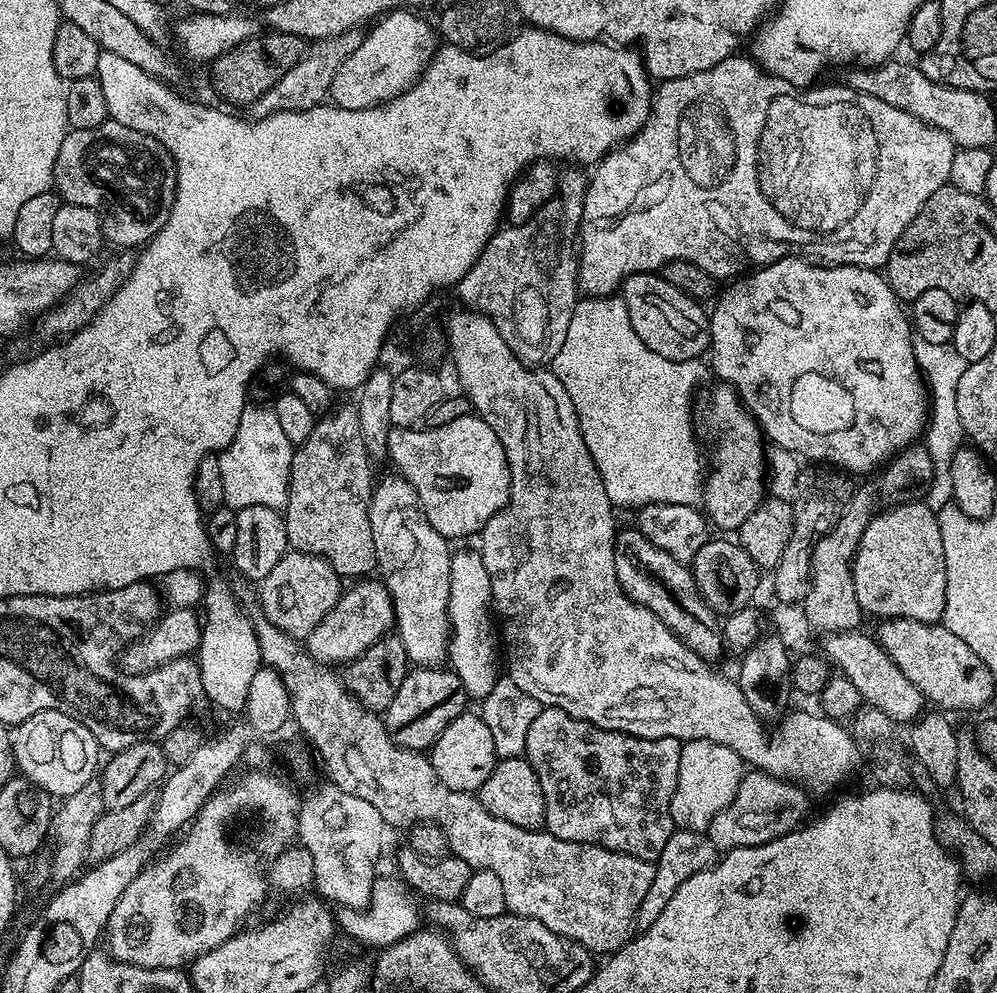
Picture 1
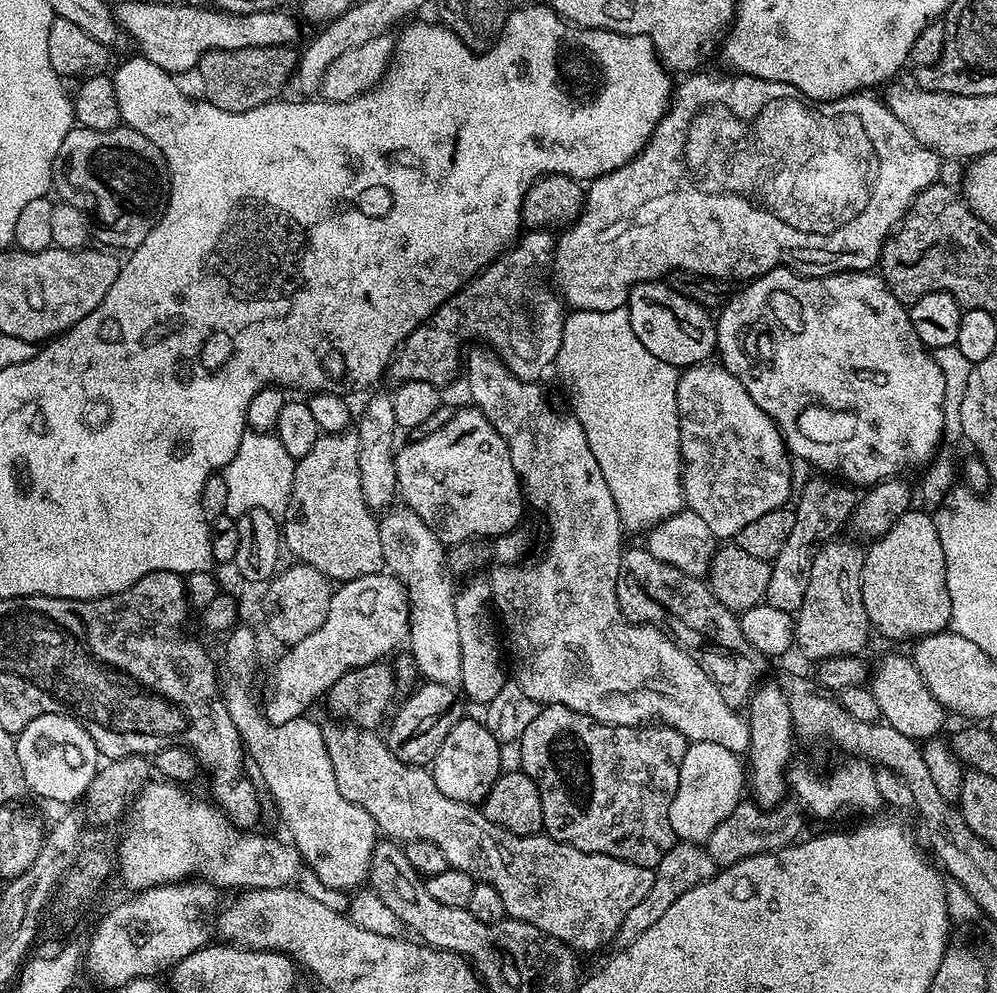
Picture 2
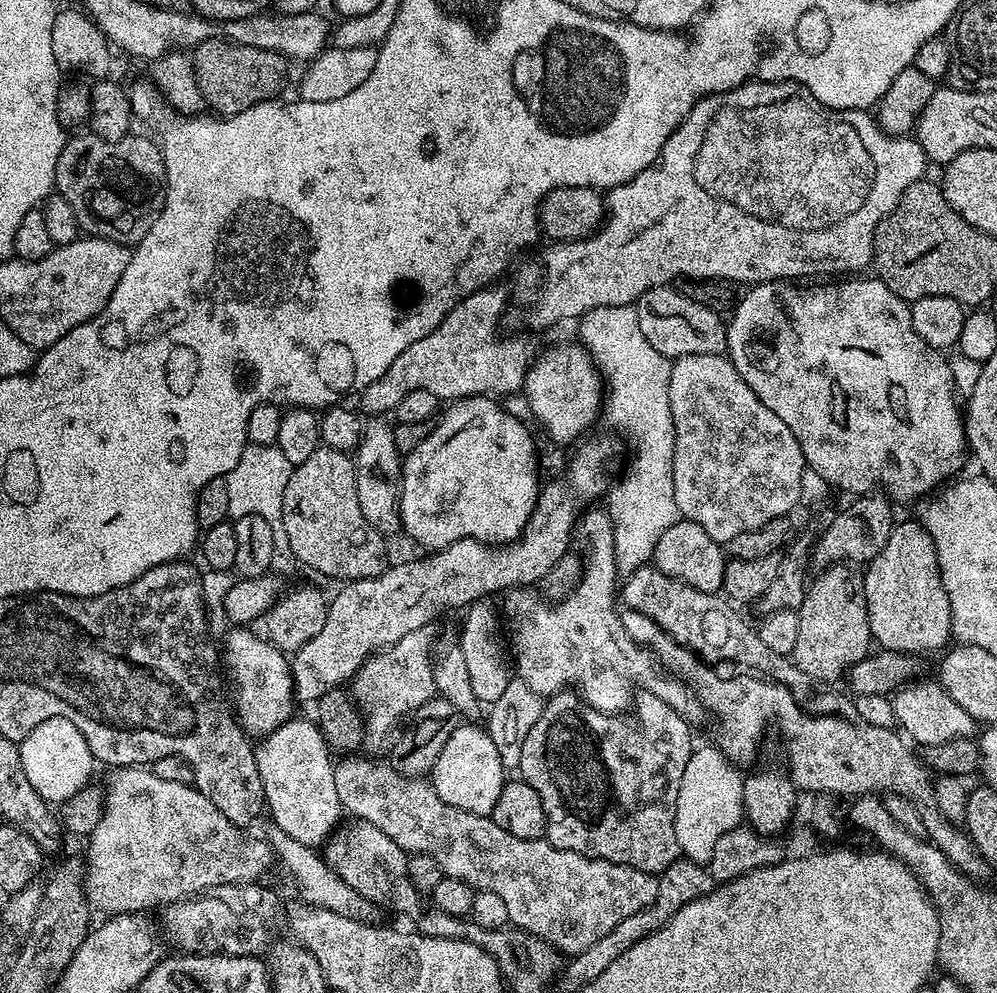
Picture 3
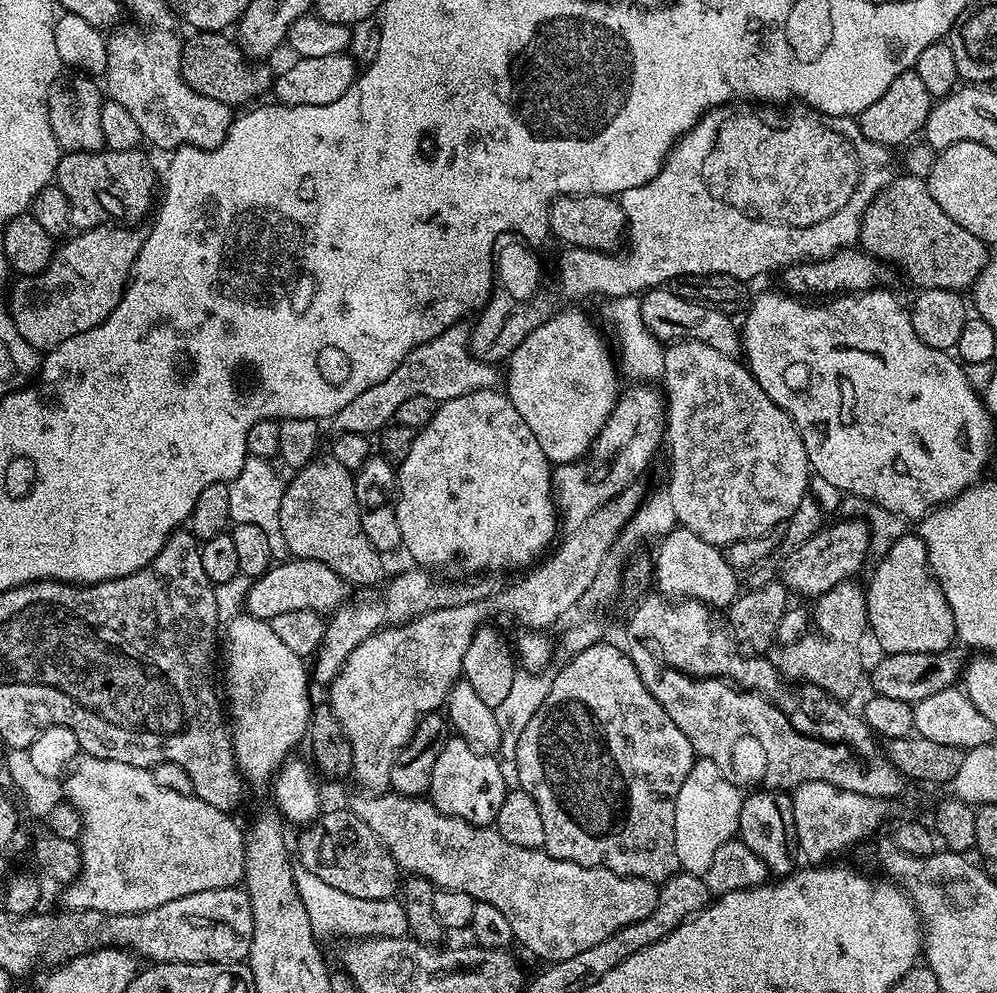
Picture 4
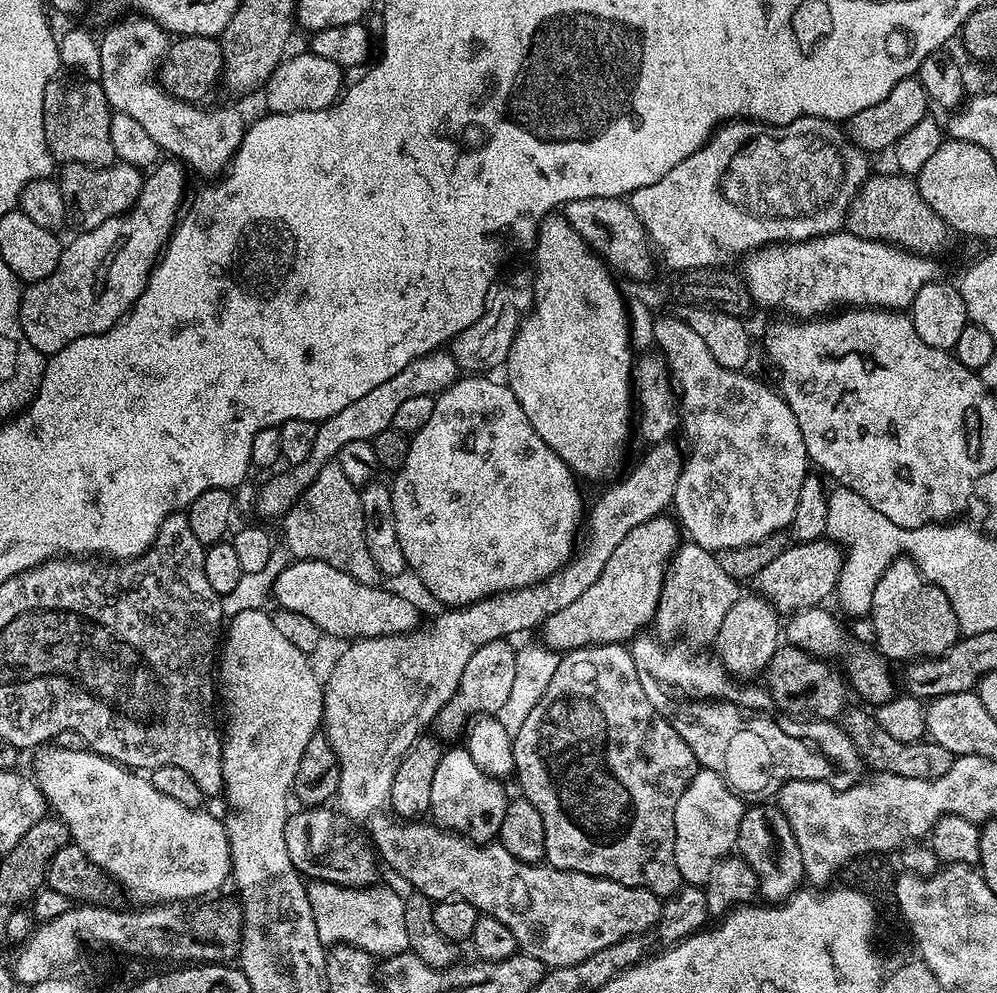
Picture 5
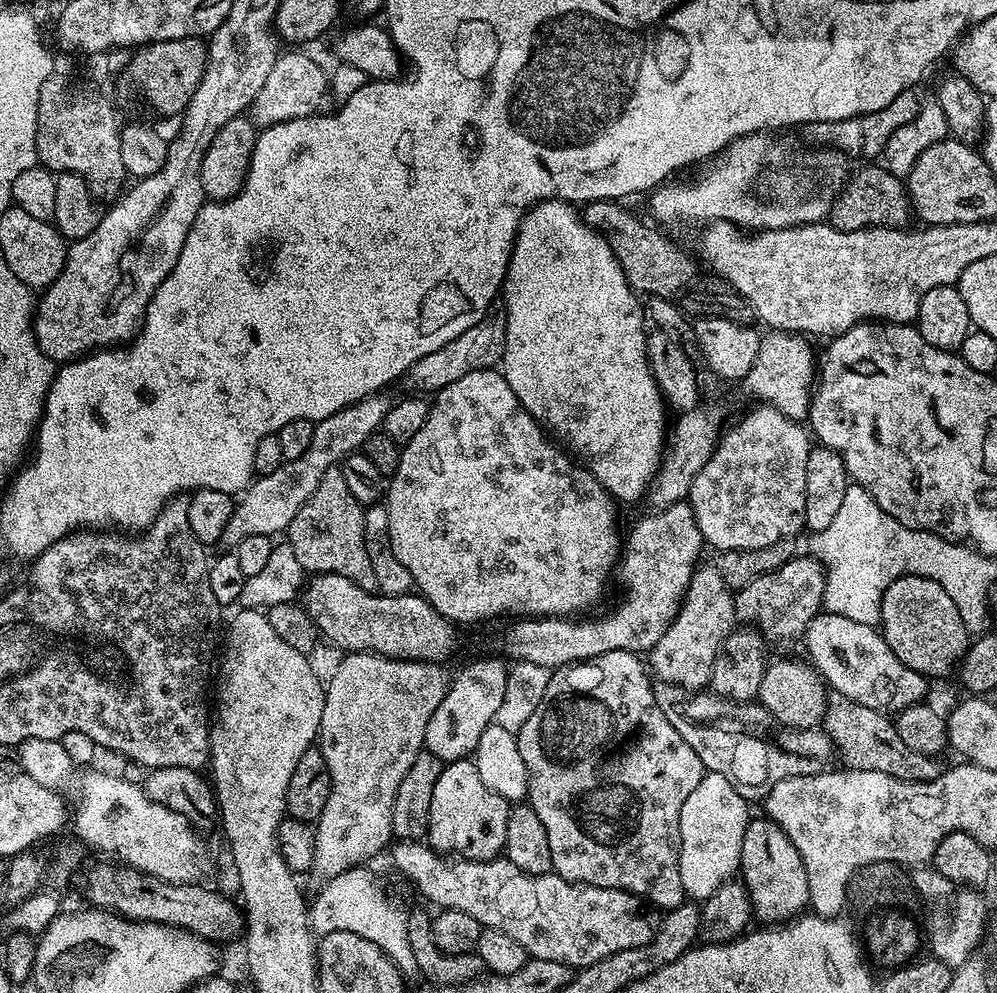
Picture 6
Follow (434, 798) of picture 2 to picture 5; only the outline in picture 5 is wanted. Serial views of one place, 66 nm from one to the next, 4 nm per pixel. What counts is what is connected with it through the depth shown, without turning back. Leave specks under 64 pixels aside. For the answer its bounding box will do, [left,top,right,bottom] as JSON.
[366,814,662,969]

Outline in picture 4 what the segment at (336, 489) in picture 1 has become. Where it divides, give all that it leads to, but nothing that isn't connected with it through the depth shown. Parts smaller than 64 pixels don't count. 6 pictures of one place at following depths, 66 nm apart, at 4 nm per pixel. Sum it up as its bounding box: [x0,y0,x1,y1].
[280,454,385,586]

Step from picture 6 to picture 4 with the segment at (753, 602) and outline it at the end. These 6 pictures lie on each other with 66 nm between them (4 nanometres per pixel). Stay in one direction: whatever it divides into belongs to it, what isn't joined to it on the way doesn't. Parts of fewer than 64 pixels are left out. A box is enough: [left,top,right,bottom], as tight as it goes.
[780,518,870,600]

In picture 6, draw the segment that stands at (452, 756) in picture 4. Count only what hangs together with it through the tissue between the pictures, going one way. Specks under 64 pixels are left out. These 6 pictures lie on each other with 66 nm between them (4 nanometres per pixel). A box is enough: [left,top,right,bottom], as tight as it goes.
[427,759,509,860]

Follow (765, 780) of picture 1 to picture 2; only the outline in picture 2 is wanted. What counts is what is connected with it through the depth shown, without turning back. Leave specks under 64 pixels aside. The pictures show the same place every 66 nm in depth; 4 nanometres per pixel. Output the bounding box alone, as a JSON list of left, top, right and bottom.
[706,802,805,869]

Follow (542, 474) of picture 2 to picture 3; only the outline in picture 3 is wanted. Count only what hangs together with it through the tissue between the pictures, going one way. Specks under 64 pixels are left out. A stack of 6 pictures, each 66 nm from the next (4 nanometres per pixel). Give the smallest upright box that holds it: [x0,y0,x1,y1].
[502,511,694,714]

